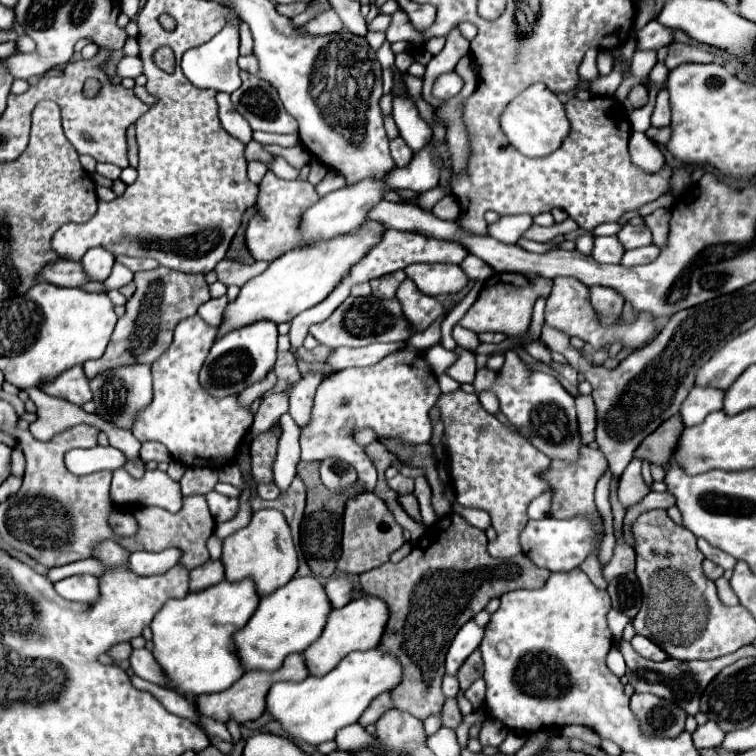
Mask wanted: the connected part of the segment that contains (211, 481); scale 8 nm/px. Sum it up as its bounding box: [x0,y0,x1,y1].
[180,469,218,495]

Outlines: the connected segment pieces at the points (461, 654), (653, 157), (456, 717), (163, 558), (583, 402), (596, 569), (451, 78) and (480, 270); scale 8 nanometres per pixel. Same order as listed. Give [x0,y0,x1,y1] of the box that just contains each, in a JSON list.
[[446,621,484,675],[630,133,664,173],[442,699,462,729],[128,549,182,575],[576,395,596,445],[580,555,606,589],[432,71,464,99],[460,255,492,281]]

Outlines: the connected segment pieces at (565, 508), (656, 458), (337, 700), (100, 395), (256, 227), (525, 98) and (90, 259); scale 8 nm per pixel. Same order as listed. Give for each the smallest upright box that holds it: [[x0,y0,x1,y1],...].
[[546,447,608,519],[634,413,684,467],[266,649,404,745],[90,363,152,429],[246,171,320,261],[500,83,570,157],[82,247,114,281]]

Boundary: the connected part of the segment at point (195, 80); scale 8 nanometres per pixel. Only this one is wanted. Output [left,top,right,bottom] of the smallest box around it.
[182,25,240,93]

